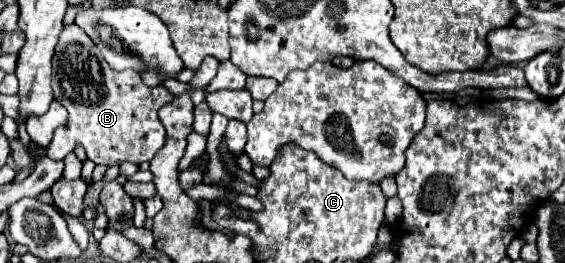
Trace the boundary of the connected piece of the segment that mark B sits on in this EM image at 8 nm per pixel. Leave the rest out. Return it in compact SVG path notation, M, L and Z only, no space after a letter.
M77 24L65 26L59 36L59 44L53 56L53 94L67 108L67 112L71 112L69 122L61 130L57 130L53 142L47 146L49 150L47 156L53 160L63 160L79 142L85 146L87 158L93 160L95 164L113 166L123 160L141 164L141 162L149 162L157 154L157 150L161 150L161 146L165 144L165 128L157 112L161 106L173 102L175 96L165 86L151 88L143 84L141 76L133 74L133 70L125 70L125 72L111 70L111 66L101 58L101 52L93 44L93 40Z

